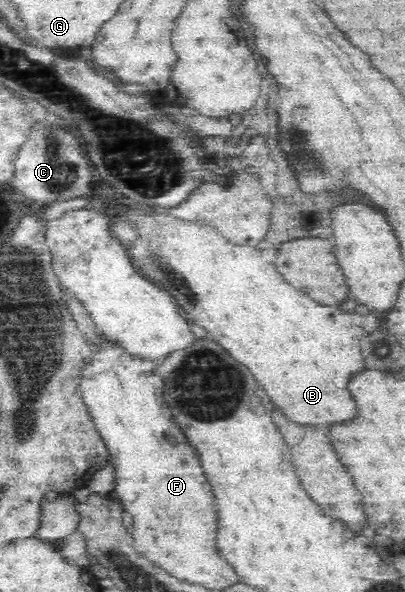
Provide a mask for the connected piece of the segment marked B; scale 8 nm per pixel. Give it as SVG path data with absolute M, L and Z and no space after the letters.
M125 208L121 212L119 219L131 222L139 232L139 240L133 248L129 248L133 264L143 270L143 276L159 280L159 284L175 296L177 304L183 306L187 320L203 326L219 346L223 346L239 364L247 366L275 408L281 409L289 420L297 424L319 428L331 428L333 424L349 422L359 416L357 401L348 388L351 378L366 369L360 342L365 335L380 328L374 313L365 316L351 314L311 300L304 292L289 286L273 264L265 264L261 260L259 247L227 244L227 239L210 226L195 228L187 222L183 224L179 218L165 216L157 209L139 213Z

